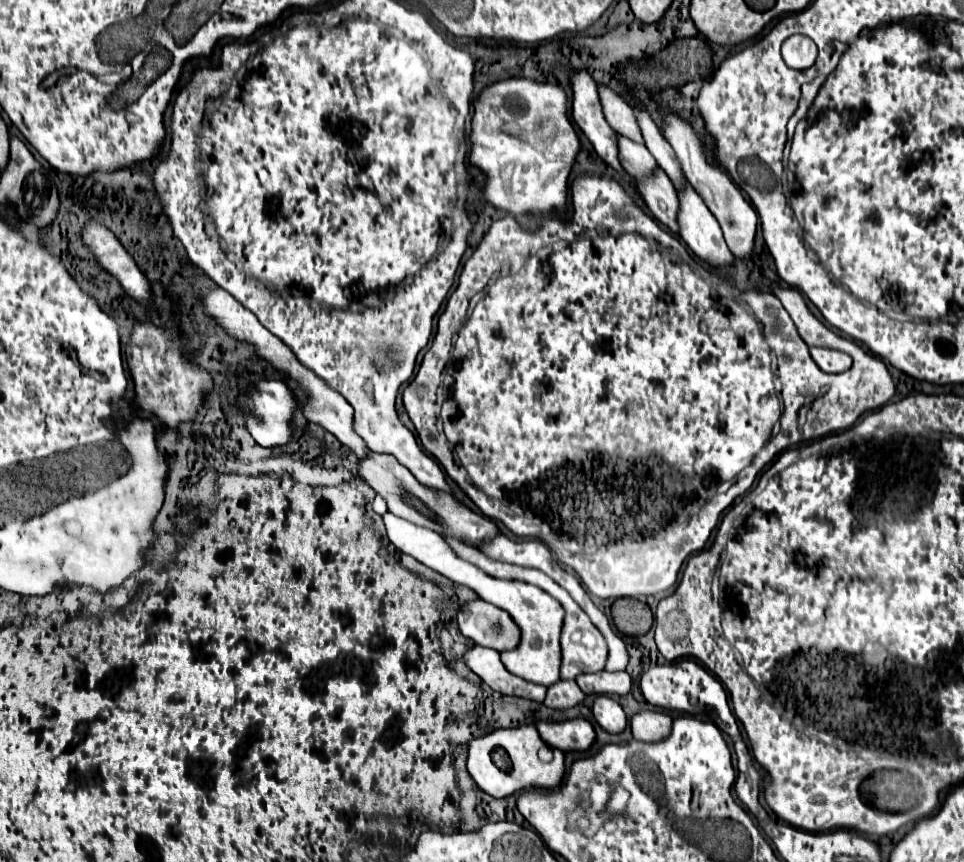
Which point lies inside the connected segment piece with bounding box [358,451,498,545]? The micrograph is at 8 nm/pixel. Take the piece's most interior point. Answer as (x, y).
(405, 497)

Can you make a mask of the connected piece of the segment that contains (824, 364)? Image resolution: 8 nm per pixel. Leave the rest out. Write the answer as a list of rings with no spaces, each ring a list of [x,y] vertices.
[[[810,347],[810,355],[816,361],[816,365],[826,373],[842,373],[852,365],[850,355],[838,351],[838,349],[826,349],[826,347]]]

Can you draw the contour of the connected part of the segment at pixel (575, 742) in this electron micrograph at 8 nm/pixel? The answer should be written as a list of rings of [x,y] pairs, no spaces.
[[[584,717],[564,721],[536,719],[536,729],[548,745],[562,751],[586,751],[596,737],[590,721],[586,721]]]

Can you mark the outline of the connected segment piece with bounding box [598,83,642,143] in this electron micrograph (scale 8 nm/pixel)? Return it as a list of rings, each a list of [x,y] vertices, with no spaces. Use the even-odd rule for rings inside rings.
[[[598,83],[598,95],[600,95],[602,111],[604,111],[604,117],[606,117],[608,125],[616,133],[628,135],[628,139],[632,139],[636,143],[642,143],[640,127],[636,127],[636,119],[632,119],[632,109],[624,101],[624,97],[618,95],[612,87],[608,87],[604,83]]]

